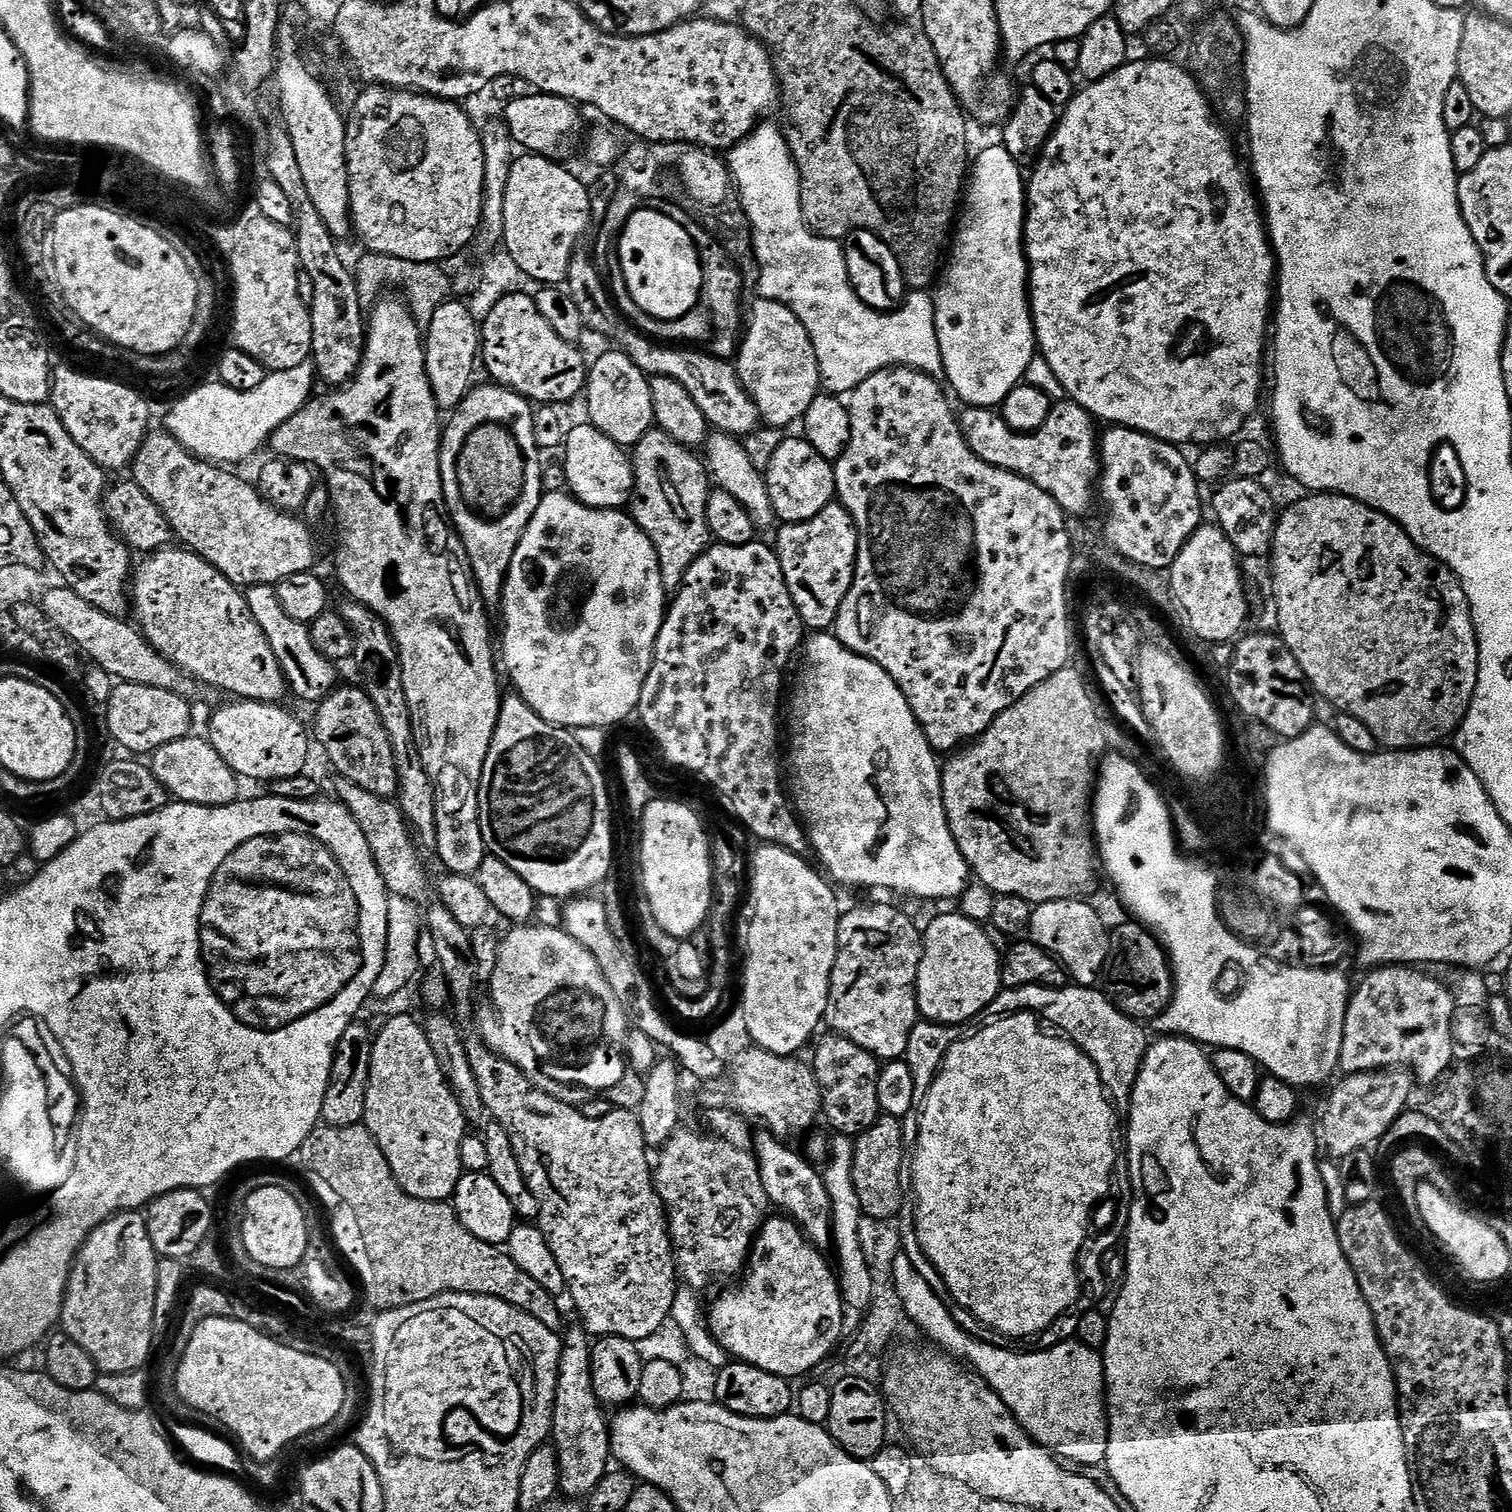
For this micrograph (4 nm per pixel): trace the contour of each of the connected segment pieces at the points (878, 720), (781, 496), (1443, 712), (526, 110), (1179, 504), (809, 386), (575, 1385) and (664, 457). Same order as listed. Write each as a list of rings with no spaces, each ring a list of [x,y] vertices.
[[[820,630],[815,634],[807,637],[806,643],[802,648],[802,657],[804,656],[804,673],[800,676],[800,685],[796,688],[796,693],[792,696],[792,749],[788,752],[788,760],[792,763],[792,790],[790,788],[791,795],[794,797],[794,808],[798,813],[799,819],[802,821],[803,827],[807,831],[808,843],[811,851],[815,854],[822,863],[828,867],[827,875],[831,877],[837,885],[840,884],[853,884],[854,887],[860,888],[893,888],[896,892],[905,892],[908,896],[917,896],[920,900],[952,900],[955,901],[957,898],[963,896],[964,891],[968,888],[970,883],[970,869],[966,858],[962,858],[962,854],[958,850],[958,846],[954,842],[952,837],[952,831],[948,825],[948,819],[944,813],[944,799],[942,798],[942,790],[940,789],[940,777],[942,775],[942,764],[938,759],[937,753],[934,751],[932,744],[926,738],[923,728],[916,721],[916,715],[912,713],[911,706],[906,702],[906,698],[902,694],[902,690],[894,682],[894,678],[890,678],[890,674],[886,674],[886,670],[882,670],[882,666],[878,666],[873,660],[867,660],[865,656],[855,656],[854,653],[847,648],[834,634],[829,634],[827,631]]]
[[[785,438],[774,452],[774,456],[768,460],[767,469],[763,473],[764,480],[768,484],[770,502],[773,504],[775,519],[784,524],[797,524],[814,518],[828,504],[833,503],[836,496],[836,469],[833,461],[822,458],[818,450],[803,438]]]
[[[1322,492],[1319,494],[1308,494],[1304,500],[1299,501],[1296,505],[1290,505],[1279,513],[1276,521],[1276,531],[1273,534],[1272,549],[1270,553],[1270,561],[1272,560],[1272,596],[1276,599],[1276,624],[1278,635],[1283,640],[1284,645],[1290,650],[1290,654],[1294,654],[1294,658],[1298,662],[1298,666],[1304,671],[1305,681],[1310,685],[1311,691],[1317,697],[1325,696],[1330,703],[1333,704],[1333,709],[1349,712],[1354,718],[1358,718],[1358,722],[1366,722],[1366,726],[1370,726],[1370,730],[1374,734],[1374,738],[1385,749],[1388,750],[1415,750],[1418,748],[1431,748],[1439,745],[1441,742],[1453,735],[1456,729],[1466,718],[1470,702],[1474,698],[1474,690],[1478,686],[1478,642],[1476,641],[1476,631],[1474,630],[1474,622],[1472,621],[1472,607],[1466,598],[1466,590],[1462,590],[1462,582],[1458,582],[1458,578],[1441,560],[1435,560],[1429,552],[1423,552],[1415,542],[1413,542],[1403,528],[1399,524],[1395,524],[1390,517],[1382,514],[1378,510],[1374,510],[1370,506],[1366,506],[1362,502],[1358,502],[1349,496],[1338,496],[1331,492]]]
[[[531,95],[514,97],[502,112],[502,119],[508,124],[513,145],[520,147],[521,144],[525,153],[545,156],[547,160],[567,161],[567,156],[582,144],[585,128],[580,121],[581,109],[573,101],[561,96]]]
[[[1112,426],[1109,432],[1099,437],[1098,455],[1102,471],[1098,481],[1098,492],[1104,495],[1104,504],[1108,507],[1108,521],[1102,528],[1109,545],[1117,548],[1122,555],[1130,558],[1130,562],[1141,564],[1147,568],[1157,570],[1171,569],[1174,558],[1186,546],[1186,542],[1200,529],[1200,491],[1201,485],[1196,479],[1195,467],[1183,456],[1177,445],[1166,440],[1159,440],[1157,436],[1147,436],[1136,428]]]
[[[757,299],[752,317],[747,317],[746,331],[734,357],[736,373],[760,411],[760,419],[769,428],[787,429],[787,424],[803,421],[810,402],[821,395],[822,381],[818,358],[806,334],[806,326],[784,304]]]
[[[583,1327],[570,1328],[563,1333],[560,1345],[560,1365],[556,1376],[556,1402],[551,1407],[550,1440],[556,1449],[560,1467],[560,1492],[568,1498],[586,1498],[610,1470],[608,1460],[610,1461],[612,1456],[612,1437],[609,1417],[604,1417],[605,1409],[594,1390],[593,1341]]]
[[[657,426],[634,445],[636,491],[630,501],[630,515],[655,546],[664,587],[668,590],[679,589],[686,570],[710,544],[707,524],[710,475],[705,461],[695,454],[691,447],[680,444]]]

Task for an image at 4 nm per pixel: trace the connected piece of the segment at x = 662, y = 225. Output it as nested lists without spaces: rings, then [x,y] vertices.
[[[644,206],[641,210],[632,213],[625,223],[625,228],[620,233],[618,241],[618,254],[620,261],[618,267],[624,275],[624,282],[633,296],[638,308],[655,319],[672,320],[682,318],[686,313],[695,309],[701,303],[703,290],[703,268],[700,265],[699,254],[696,252],[695,243],[690,234],[666,214],[656,212],[651,206]]]

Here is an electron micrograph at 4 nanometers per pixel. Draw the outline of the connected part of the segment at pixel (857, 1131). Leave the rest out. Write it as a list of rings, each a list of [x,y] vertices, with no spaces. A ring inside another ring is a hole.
[[[828,1034],[810,1057],[810,1063],[820,1084],[820,1103],[826,1109],[826,1116],[828,1112],[828,1124],[833,1128],[831,1131],[855,1138],[870,1130],[881,1115],[878,1102],[881,1061],[853,1040],[839,1034]]]

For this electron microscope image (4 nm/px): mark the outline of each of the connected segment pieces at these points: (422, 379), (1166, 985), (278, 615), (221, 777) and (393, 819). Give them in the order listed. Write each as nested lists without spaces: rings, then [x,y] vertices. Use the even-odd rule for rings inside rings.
[[[381,299],[371,309],[366,320],[366,339],[364,342],[364,358],[360,362],[360,369],[347,384],[337,387],[329,396],[317,395],[307,401],[304,408],[297,411],[292,417],[282,421],[274,429],[270,437],[270,447],[275,455],[287,460],[302,460],[309,466],[315,466],[328,485],[328,492],[332,496],[331,507],[336,512],[336,528],[340,531],[340,545],[336,548],[334,563],[336,565],[335,579],[340,580],[342,587],[348,591],[347,595],[353,600],[362,602],[374,614],[378,614],[388,624],[392,640],[400,655],[402,666],[402,690],[406,690],[406,702],[412,719],[412,729],[418,750],[422,754],[422,766],[430,774],[432,784],[436,788],[436,829],[438,830],[438,846],[436,853],[440,855],[440,864],[446,866],[449,873],[458,876],[475,877],[476,871],[482,866],[486,855],[482,826],[480,825],[480,807],[478,806],[478,790],[480,789],[480,775],[486,754],[490,750],[492,735],[496,723],[500,721],[500,705],[502,691],[500,680],[496,677],[498,660],[492,657],[492,632],[488,629],[488,612],[480,591],[476,588],[476,581],[468,567],[468,555],[464,543],[450,523],[450,517],[444,503],[444,487],[440,473],[440,438],[442,435],[442,411],[435,402],[431,392],[431,384],[427,378],[426,362],[424,361],[425,341],[422,339],[422,330],[418,326],[412,311],[403,299]]]
[[[1131,922],[1132,924],[1120,924],[1110,936],[1110,967],[1106,972],[1106,980],[1108,976],[1108,988],[1106,987],[1106,995],[1108,999],[1110,999],[1113,1004],[1115,1004],[1121,1012],[1123,1012],[1127,1016],[1131,1016],[1134,1020],[1139,1022],[1147,1022],[1146,1020],[1152,1020],[1155,1018],[1163,1017],[1164,1013],[1168,1011],[1168,1007],[1172,1004],[1172,993],[1174,991],[1174,981],[1172,979],[1172,965],[1168,958],[1168,953],[1165,952],[1163,944],[1160,943],[1157,937],[1153,936],[1151,932],[1148,931],[1147,928],[1144,927],[1143,924],[1139,922]]]
[[[273,585],[249,587],[245,596],[251,616],[258,622],[259,628],[270,642],[274,656],[278,658],[291,693],[293,690],[295,696],[304,702],[319,703],[329,695],[333,688],[337,687],[335,663],[315,648],[310,628],[286,614]]]
[[[190,734],[185,739],[160,747],[151,755],[150,769],[167,789],[169,795],[179,803],[212,807],[232,804],[239,799],[241,793],[239,777],[205,737],[195,736]]]
[[[340,778],[337,781],[336,792],[340,795],[337,797],[347,804],[350,814],[360,824],[389,893],[407,897],[411,901],[419,901],[419,896],[428,888],[429,869],[420,859],[420,851],[416,849],[412,829],[409,828],[403,812],[400,811],[399,803],[393,802],[386,796],[370,794],[370,790],[362,790],[362,786],[349,780]]]

